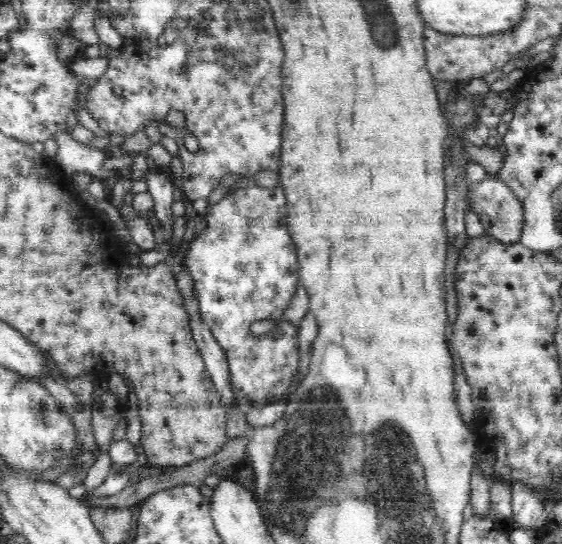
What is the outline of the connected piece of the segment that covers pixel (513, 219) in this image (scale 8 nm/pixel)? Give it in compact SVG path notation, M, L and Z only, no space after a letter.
M486 177L472 187L472 211L479 216L486 233L504 244L519 242L524 209L510 187L497 177Z

